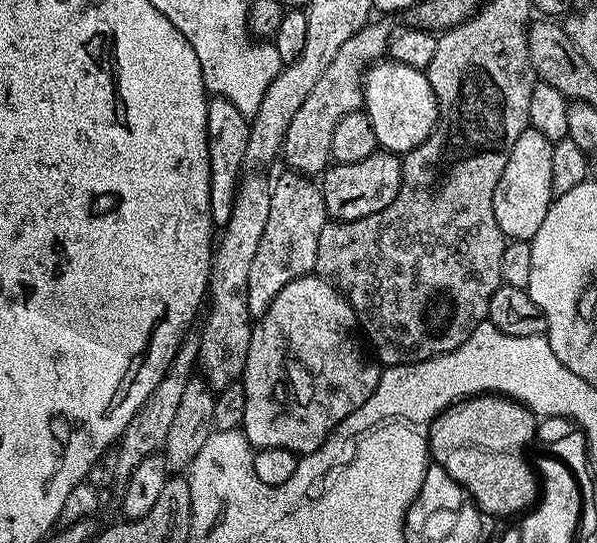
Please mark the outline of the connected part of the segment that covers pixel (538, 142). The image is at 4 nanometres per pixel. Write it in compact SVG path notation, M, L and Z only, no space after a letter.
M525 128L522 134L518 134L518 142L514 142L514 150L510 150L510 158L506 161L506 170L502 170L502 178L498 178L498 186L494 190L494 218L498 218L498 226L502 234L508 240L527 240L531 242L538 234L542 226L542 218L550 210L553 202L551 159L553 141L548 140L536 128Z

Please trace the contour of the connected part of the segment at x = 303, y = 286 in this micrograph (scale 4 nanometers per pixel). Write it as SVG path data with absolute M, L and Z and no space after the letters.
M309 274L282 286L278 298L270 302L270 310L255 321L242 383L231 384L215 393L212 419L215 431L237 431L244 420L242 431L253 449L285 448L297 454L318 450L328 435L374 394L380 381L381 365L360 353L356 332L358 336L356 311L331 280Z

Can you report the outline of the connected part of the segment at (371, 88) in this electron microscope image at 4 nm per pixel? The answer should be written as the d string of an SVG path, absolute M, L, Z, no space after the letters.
M388 58L369 67L363 85L362 108L374 130L377 145L383 151L407 154L417 148L436 128L440 111L436 105L434 90L428 81L427 71L402 66Z

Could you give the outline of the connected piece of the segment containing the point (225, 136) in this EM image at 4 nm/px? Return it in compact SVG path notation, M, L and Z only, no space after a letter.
M219 98L209 99L206 110L206 130L210 150L210 218L217 229L223 230L234 214L238 181L245 171L246 142L250 142L250 120L233 104Z

